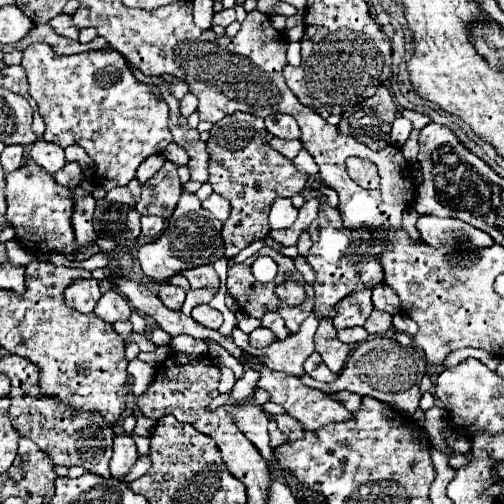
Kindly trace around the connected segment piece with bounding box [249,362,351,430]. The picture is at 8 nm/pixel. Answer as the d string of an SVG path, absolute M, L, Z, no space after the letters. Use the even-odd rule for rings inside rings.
M249 362L249 364L251 364L251 368L255 368L259 372L259 384L257 386L267 390L271 394L271 400L277 402L279 406L283 406L287 410L287 414L291 414L295 420L299 420L299 424L303 428L317 430L319 426L325 426L329 422L345 422L351 418L351 412L345 410L345 406L341 402L331 400L329 394L307 388L299 378L283 376L283 372L273 372L265 364L259 364L259 362Z

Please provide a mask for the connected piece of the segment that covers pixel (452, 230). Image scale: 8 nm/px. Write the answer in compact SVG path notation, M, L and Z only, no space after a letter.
M419 216L417 230L421 232L423 242L433 248L447 246L451 250L475 250L495 244L487 232L457 218Z

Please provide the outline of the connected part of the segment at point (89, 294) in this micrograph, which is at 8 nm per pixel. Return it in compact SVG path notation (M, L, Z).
M75 280L69 288L65 288L67 304L79 312L93 312L99 296L97 280Z

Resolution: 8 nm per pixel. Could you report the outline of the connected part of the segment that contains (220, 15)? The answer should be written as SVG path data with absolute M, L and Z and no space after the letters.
M231 8L231 10L223 10L223 12L217 12L217 14L213 16L213 26L223 26L223 28L227 28L233 20L235 20L235 10L233 10L233 8Z

